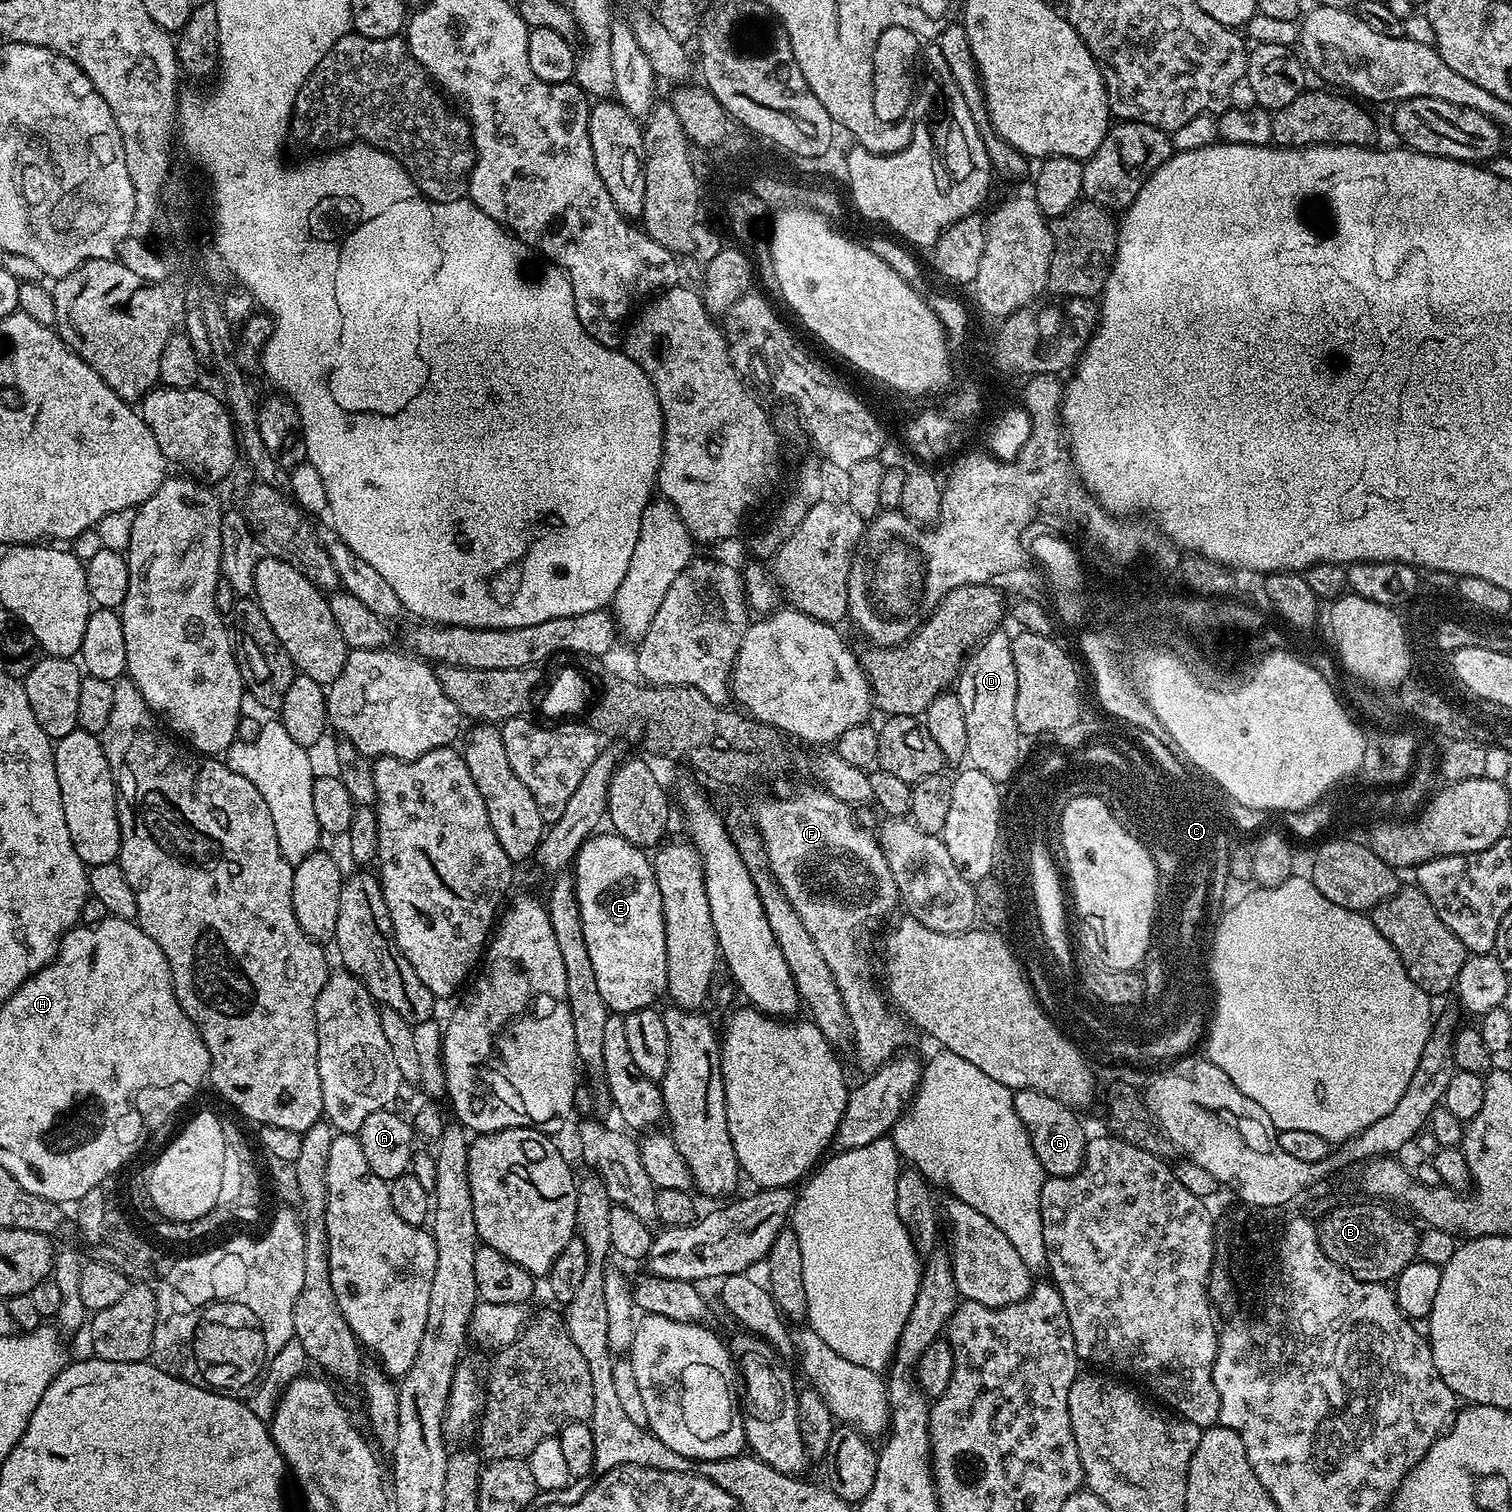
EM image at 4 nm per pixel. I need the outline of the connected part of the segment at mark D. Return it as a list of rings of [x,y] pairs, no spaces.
[[[1004,630],[991,632],[989,636],[976,645],[974,651],[965,659],[960,675],[956,677],[954,691],[958,702],[962,702],[962,715],[966,717],[966,760],[969,765],[991,779],[1005,780],[1016,772],[1012,766],[1016,763],[1016,729],[1012,720],[1012,703],[1015,700],[1015,688],[1018,686],[1018,670],[1014,670],[1014,654],[1012,653],[1012,636]]]

